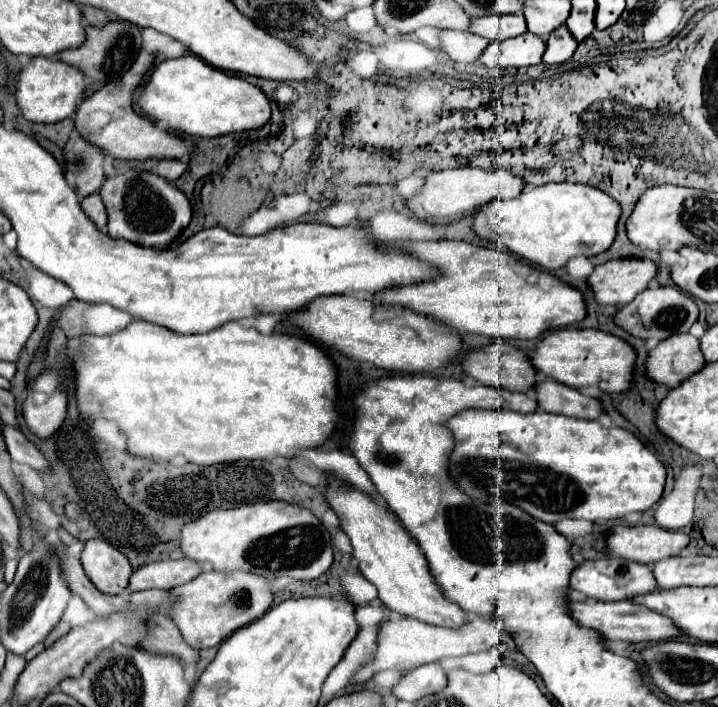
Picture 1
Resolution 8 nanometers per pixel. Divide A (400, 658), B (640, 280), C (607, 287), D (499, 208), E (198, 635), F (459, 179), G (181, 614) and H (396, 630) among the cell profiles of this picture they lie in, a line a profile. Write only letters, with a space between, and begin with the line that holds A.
A H
B C
D
E G
F

